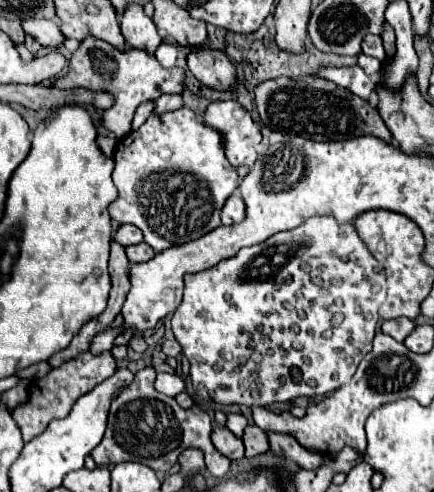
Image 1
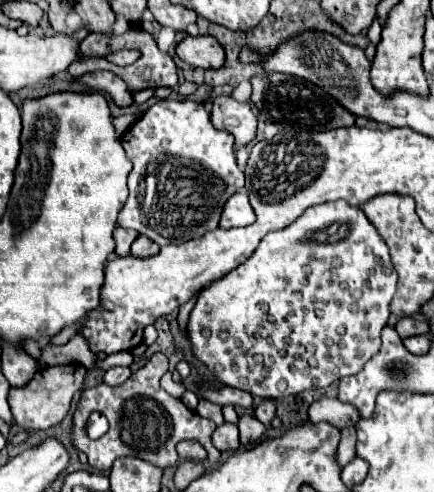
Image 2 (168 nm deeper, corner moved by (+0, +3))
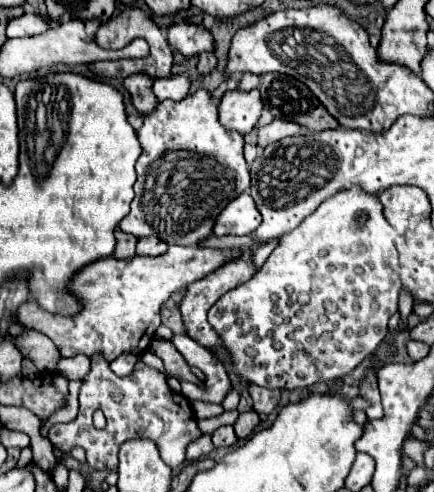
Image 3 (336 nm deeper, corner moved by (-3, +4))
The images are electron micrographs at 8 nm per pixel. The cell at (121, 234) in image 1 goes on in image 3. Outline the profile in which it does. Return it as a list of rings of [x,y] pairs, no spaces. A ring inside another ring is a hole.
[[[117,230],[115,238],[117,238],[117,246],[115,246],[115,252],[113,252],[115,258],[131,258],[131,256],[135,256],[135,244],[137,244],[135,236],[125,234],[123,230]]]

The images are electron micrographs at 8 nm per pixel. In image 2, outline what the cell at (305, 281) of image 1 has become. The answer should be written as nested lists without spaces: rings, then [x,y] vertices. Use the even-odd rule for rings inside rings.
[[[344,199],[316,205],[316,207],[308,209],[300,219],[296,219],[296,223],[292,223],[290,227],[268,233],[268,237],[264,237],[264,241],[260,241],[256,253],[248,261],[244,261],[242,265],[238,265],[238,269],[232,269],[228,275],[224,275],[222,279],[214,281],[202,289],[202,293],[196,301],[196,307],[192,309],[190,319],[188,319],[188,335],[194,345],[194,355],[208,367],[210,373],[216,375],[216,379],[220,383],[224,383],[228,387],[236,387],[240,391],[246,391],[246,393],[262,397],[262,399],[288,397],[288,395],[302,393],[306,389],[328,387],[330,383],[334,383],[342,377],[356,375],[362,369],[362,365],[374,353],[378,353],[380,331],[390,317],[390,301],[396,293],[396,281],[398,281],[398,273],[390,261],[388,245],[380,237],[376,227],[368,221],[368,217],[364,215],[364,211],[360,207],[354,207]]]

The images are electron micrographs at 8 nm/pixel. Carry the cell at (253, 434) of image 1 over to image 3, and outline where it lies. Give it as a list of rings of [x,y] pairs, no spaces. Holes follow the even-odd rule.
[[[255,410],[239,414],[239,418],[235,422],[235,434],[237,434],[237,438],[239,440],[247,440],[253,434],[253,430],[257,428],[257,424],[259,424],[259,414]]]

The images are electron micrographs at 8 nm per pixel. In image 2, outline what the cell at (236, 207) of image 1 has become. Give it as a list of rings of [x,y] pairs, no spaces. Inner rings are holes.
[[[238,191],[224,205],[224,211],[222,211],[222,217],[220,217],[220,229],[246,227],[246,225],[252,225],[254,221],[256,221],[256,215],[254,215],[254,209],[248,203],[248,193]]]

